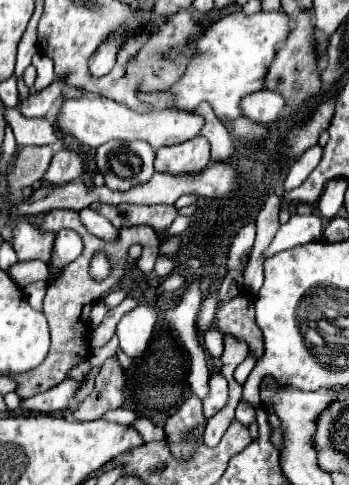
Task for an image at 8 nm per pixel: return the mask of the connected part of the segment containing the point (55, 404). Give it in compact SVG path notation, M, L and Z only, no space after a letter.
M65 380L53 388L49 388L47 392L35 394L27 400L21 400L21 410L29 410L29 412L41 412L41 414L55 414L55 412L63 412L67 408L73 406L75 394L81 390L81 382L79 380Z

